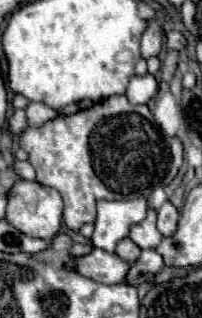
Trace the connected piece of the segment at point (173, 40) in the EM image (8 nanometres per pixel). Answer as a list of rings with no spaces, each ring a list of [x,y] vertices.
[[[168,31],[166,33],[166,43],[168,43],[168,49],[182,51],[186,47],[186,37],[180,31]]]

